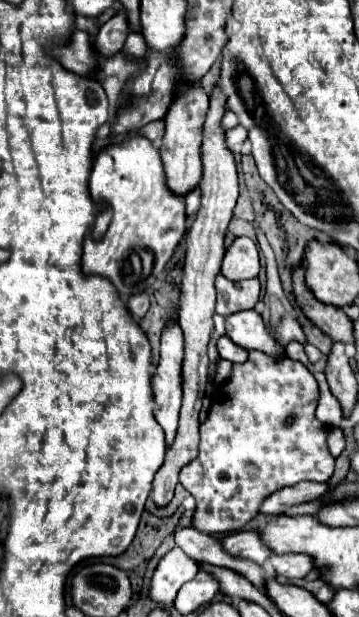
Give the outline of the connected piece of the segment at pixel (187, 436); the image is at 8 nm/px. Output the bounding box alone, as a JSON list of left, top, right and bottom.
[152,84,238,508]

